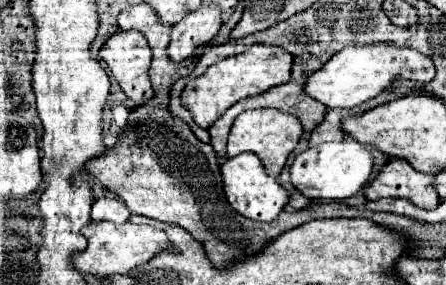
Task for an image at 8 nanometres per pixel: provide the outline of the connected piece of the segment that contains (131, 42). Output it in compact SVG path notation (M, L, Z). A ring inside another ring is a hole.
M115 32L99 50L99 58L107 62L121 90L137 106L153 98L153 88L147 76L151 50L141 32Z

